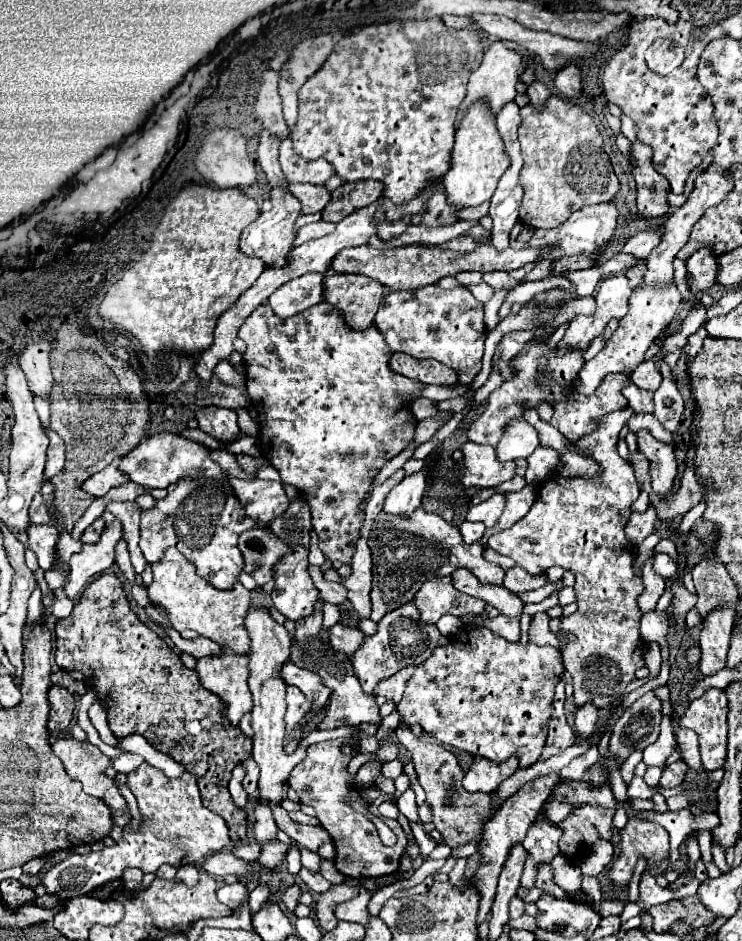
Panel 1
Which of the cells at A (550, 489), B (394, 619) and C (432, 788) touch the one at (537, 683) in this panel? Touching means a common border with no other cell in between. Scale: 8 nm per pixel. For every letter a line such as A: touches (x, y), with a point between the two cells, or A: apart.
A: touches (562, 660)
B: touches (433, 650)
C: touches (447, 746)

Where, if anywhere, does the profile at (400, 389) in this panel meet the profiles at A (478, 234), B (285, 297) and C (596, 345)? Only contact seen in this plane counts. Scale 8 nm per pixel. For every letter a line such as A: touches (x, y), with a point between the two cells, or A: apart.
A: apart
B: touches (292, 315)
C: apart

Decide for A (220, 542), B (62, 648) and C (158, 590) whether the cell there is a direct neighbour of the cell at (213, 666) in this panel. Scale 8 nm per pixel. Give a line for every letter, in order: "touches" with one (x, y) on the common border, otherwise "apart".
A: apart
B: touches (217, 697)
C: touches (234, 651)

